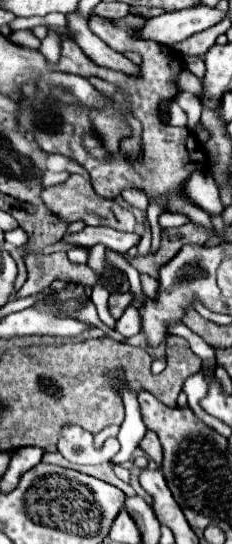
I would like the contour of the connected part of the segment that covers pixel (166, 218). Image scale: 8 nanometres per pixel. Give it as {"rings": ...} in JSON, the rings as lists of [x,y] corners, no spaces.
{"rings":[[[165,212],[159,216],[159,224],[161,228],[169,228],[169,226],[183,226],[187,224],[187,216],[179,216],[179,214],[171,214],[171,212]]]}

